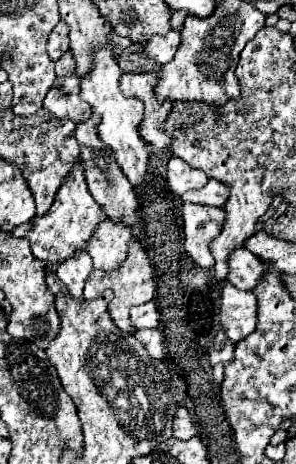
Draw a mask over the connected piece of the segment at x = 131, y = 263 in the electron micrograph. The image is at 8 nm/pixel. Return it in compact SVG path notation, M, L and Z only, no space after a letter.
M132 239L130 241L130 251L128 251L128 259L122 263L120 269L116 271L110 271L110 273L104 273L104 271L92 271L92 275L88 277L86 281L86 287L84 287L84 297L86 299L96 299L100 297L106 289L110 289L114 293L114 299L110 301L108 305L108 313L112 317L112 321L126 333L134 333L134 325L130 323L130 307L134 305L142 305L142 303L148 303L154 299L156 295L156 283L154 283L154 269L150 265L150 259L146 255L146 249L140 245L140 241Z

